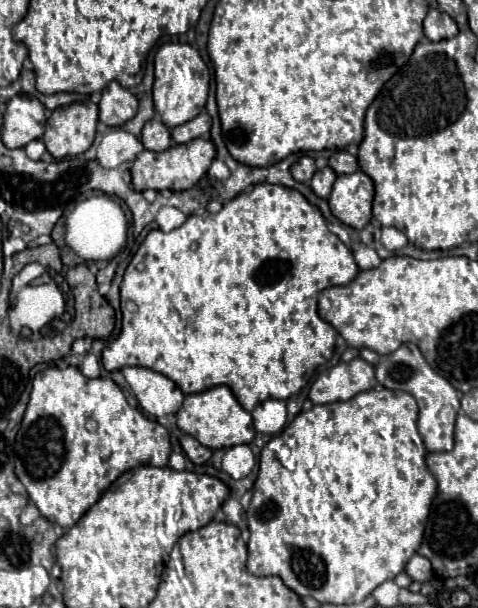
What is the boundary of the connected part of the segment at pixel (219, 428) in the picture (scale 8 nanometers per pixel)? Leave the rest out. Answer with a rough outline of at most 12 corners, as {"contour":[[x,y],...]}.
{"contour":[[226,385],[186,395],[176,417],[204,447],[256,435],[252,415]]}

